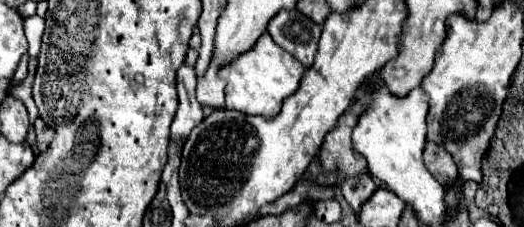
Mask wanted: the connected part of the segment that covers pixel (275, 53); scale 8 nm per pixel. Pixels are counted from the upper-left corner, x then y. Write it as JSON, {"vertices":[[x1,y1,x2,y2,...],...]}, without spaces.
{"vertices":[[263,33,259,41,253,45,253,49,235,57,235,61,221,65,219,77,227,81,225,107,247,115,275,117,281,111,283,99,297,91,303,73,305,73,305,67,287,51,283,51,279,45,275,45,269,33]]}

